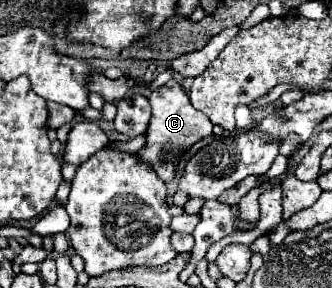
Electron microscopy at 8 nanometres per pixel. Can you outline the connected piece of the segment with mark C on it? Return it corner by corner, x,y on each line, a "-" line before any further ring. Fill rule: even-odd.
169,79
163,87
155,89
149,95
149,103
151,103
153,115
151,115
151,121
147,127
147,141
137,151
137,159
147,163
153,171
157,171
159,179
163,179
167,183
173,179
175,165
181,159
181,155
185,151
189,151
203,137
209,137
213,125
207,119
207,115
203,115
189,103
189,95
183,91
183,87
177,79

